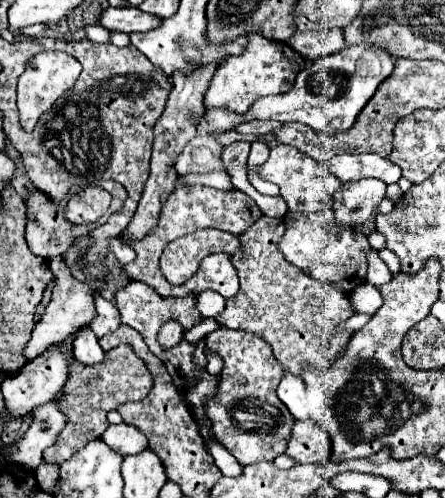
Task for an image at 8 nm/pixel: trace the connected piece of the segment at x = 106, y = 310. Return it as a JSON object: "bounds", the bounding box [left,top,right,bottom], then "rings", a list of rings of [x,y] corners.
{"bounds":[89,297,121,337],"rings":[[[95,297],[95,305],[97,305],[97,315],[95,319],[89,323],[91,331],[97,335],[97,337],[103,337],[107,333],[113,333],[119,325],[121,325],[121,315],[119,311],[115,309],[113,303],[109,303],[107,299],[103,297]]]}

